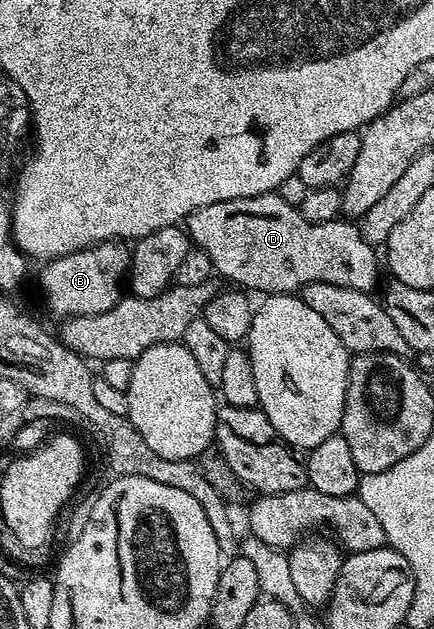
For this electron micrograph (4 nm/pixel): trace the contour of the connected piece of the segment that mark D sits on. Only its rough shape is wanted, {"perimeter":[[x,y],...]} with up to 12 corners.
{"perimeter":[[277,192],[205,204],[192,243],[263,296],[371,292],[354,221],[311,223]]}

